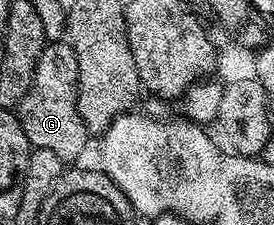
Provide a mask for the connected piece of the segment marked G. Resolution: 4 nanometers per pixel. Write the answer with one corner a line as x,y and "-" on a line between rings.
47,41
36,64
36,76
32,76
32,88
28,88
28,96
24,96
16,113
24,128
24,136
28,136
33,149
56,152
56,156
60,156
66,164
73,163
70,162
73,158
81,156
88,131
78,107
76,52
69,41

